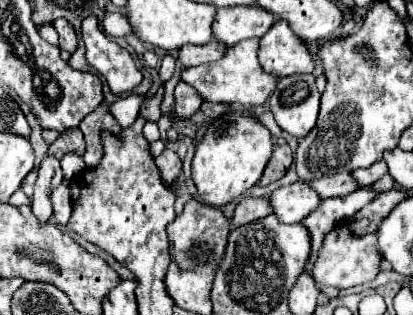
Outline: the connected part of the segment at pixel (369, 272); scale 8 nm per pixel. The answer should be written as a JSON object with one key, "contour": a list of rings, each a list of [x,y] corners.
{"contour":[[[346,223],[334,227],[322,241],[318,259],[312,267],[312,275],[320,285],[330,285],[336,289],[348,289],[354,285],[368,283],[376,279],[382,265],[382,253],[378,251],[378,235],[354,235]]]}

